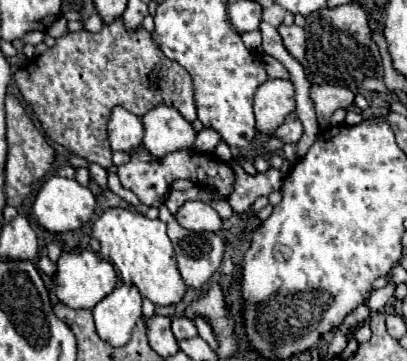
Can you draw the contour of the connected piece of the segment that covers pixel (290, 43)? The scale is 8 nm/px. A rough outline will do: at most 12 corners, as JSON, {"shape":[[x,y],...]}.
{"shape":[[300,26],[278,28],[286,50],[306,60],[306,36]]}

